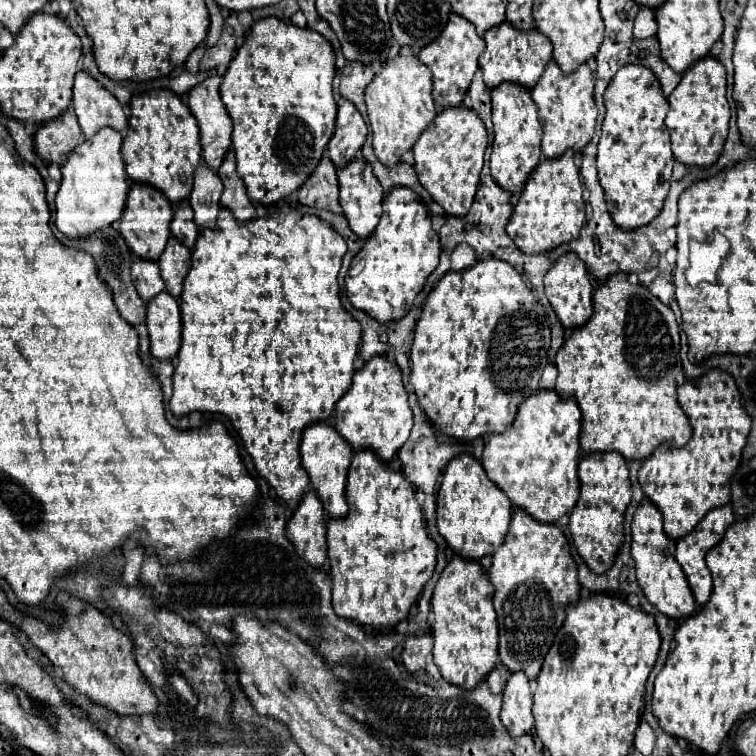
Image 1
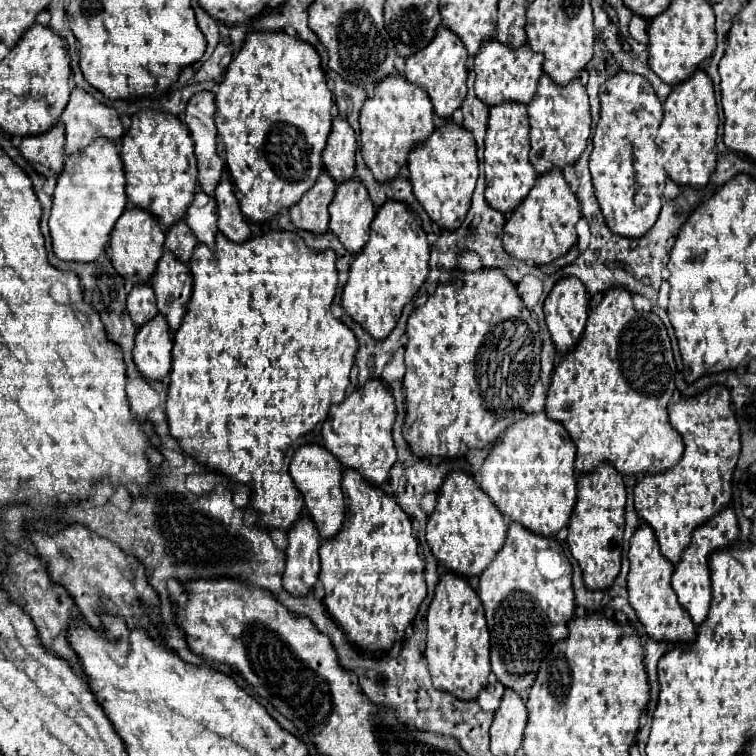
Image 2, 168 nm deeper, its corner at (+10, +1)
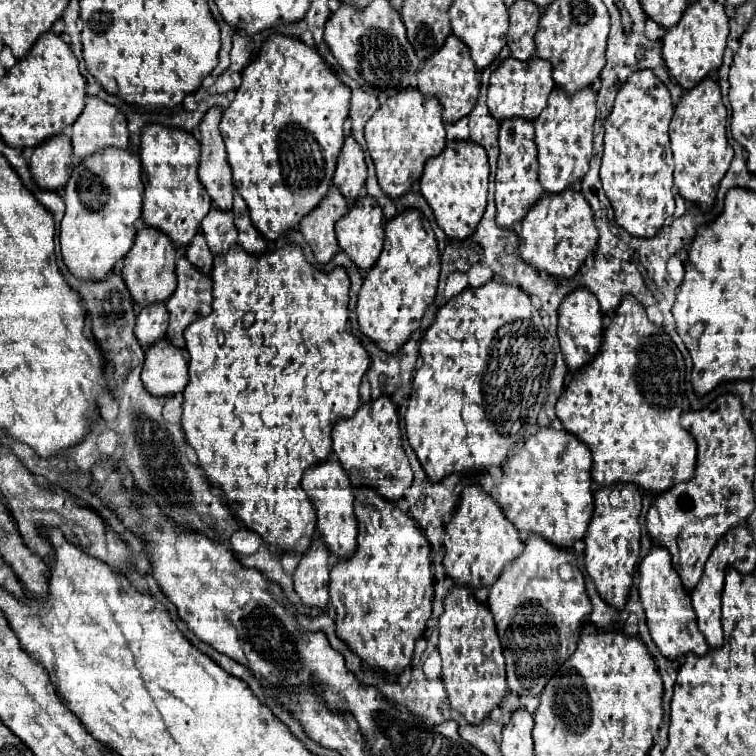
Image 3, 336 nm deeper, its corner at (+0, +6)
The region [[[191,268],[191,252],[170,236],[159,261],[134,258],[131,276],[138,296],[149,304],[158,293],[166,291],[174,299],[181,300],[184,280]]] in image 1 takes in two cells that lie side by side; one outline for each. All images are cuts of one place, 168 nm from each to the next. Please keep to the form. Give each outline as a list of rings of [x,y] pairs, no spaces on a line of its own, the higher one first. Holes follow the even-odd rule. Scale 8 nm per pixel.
[[[170,236],[157,263],[165,283],[165,291],[174,299],[181,300],[184,280],[191,268],[191,252],[181,241]]]
[[[134,258],[131,266],[131,276],[138,296],[149,304],[153,297],[165,291],[165,283],[156,261],[145,258]]]

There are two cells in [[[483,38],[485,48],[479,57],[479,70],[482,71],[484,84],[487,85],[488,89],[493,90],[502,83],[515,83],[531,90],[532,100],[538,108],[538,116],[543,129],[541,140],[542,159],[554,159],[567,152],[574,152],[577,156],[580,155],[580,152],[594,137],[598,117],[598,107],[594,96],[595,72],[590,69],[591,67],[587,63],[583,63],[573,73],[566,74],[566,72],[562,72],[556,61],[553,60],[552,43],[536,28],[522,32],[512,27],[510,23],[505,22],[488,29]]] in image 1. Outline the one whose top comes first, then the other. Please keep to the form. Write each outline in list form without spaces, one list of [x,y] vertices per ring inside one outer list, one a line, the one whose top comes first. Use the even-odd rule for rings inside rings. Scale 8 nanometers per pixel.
[[[505,22],[488,29],[483,38],[485,48],[479,57],[479,70],[482,71],[484,84],[490,90],[502,83],[515,83],[531,90],[538,83],[546,65],[553,60],[552,43],[536,28],[522,32]]]
[[[551,60],[538,83],[531,89],[543,129],[542,159],[554,159],[567,152],[574,152],[578,156],[594,137],[598,107],[594,96],[595,72],[590,68],[587,63],[583,63],[573,73],[566,74],[560,70],[556,61]]]

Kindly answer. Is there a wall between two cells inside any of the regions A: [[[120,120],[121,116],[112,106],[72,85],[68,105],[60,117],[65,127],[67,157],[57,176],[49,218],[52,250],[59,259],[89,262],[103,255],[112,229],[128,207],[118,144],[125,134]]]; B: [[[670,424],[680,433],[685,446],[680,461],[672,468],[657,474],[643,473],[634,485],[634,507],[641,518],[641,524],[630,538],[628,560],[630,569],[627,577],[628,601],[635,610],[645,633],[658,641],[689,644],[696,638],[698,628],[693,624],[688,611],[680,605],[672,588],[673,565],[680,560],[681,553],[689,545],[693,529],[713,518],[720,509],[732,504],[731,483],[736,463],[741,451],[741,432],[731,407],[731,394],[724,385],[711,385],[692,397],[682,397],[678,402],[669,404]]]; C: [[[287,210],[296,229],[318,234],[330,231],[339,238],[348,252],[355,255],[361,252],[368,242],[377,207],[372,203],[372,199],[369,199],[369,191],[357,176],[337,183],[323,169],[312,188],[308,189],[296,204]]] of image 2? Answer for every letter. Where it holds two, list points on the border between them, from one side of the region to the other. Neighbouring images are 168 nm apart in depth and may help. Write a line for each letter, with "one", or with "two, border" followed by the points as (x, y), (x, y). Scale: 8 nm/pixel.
A: two, border (117, 142), (104, 136), (98, 136), (79, 150), (67, 155)
B: two, border (641, 521), (644, 521), (651, 528), (659, 550), (673, 564)
C: two, border (337, 183), (328, 205), (329, 230)

